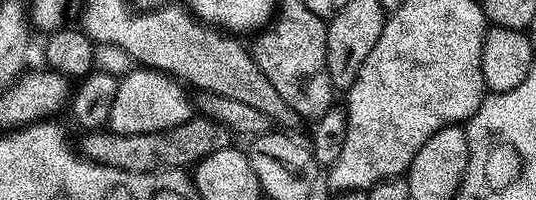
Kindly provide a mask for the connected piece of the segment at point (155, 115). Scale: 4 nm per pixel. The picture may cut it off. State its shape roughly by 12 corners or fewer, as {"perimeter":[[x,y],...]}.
{"perimeter":[[134,67],[116,87],[109,132],[144,135],[190,120],[168,73]]}

